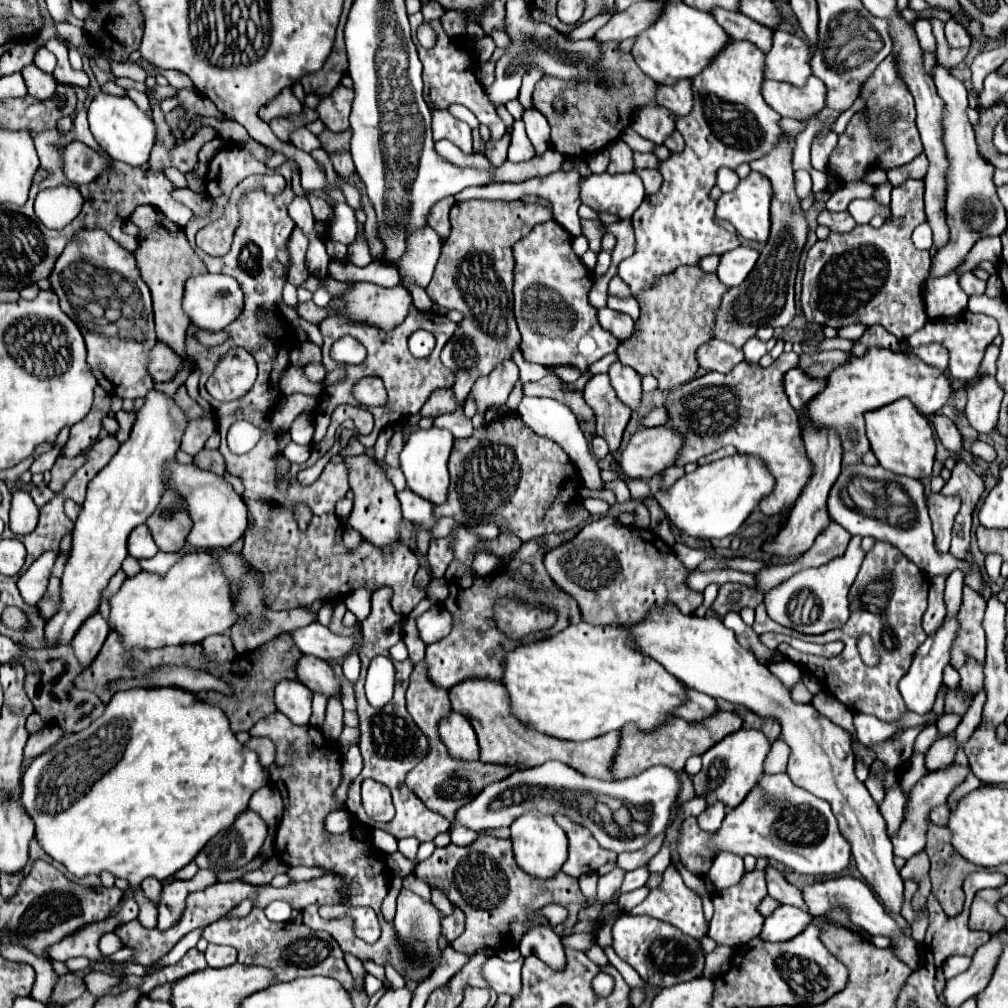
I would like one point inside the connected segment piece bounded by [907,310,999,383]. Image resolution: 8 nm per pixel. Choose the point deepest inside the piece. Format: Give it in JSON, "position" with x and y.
{"position":[965,336]}

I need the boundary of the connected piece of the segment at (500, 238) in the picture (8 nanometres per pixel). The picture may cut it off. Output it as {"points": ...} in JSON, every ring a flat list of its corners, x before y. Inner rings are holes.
{"points":[[471,199,451,207,451,235,443,241,435,275,427,287,429,297,447,307,459,309,465,317,459,333,441,351,441,363,455,373,455,397,465,401,477,377,487,375,497,363,511,357,521,335,513,317,513,253,511,247,537,223,553,219,549,207,529,201]]}

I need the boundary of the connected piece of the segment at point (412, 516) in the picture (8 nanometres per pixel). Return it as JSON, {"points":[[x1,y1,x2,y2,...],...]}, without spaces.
{"points":[[403,489,399,495,399,501,401,501,401,509,403,509,403,519,409,519,411,523,415,523,427,531,433,531,433,527,437,525,439,519,433,513,431,501,419,497,411,489]]}

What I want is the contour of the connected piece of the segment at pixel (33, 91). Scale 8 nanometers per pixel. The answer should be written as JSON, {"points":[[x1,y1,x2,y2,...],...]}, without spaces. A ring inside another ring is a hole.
{"points":[[33,63,27,65,27,67,23,67,21,75,25,79,29,95,39,97,39,99,47,99,47,97,51,97,55,93,55,85,57,85,55,77,49,75,49,73,45,73,45,71,41,71]]}

